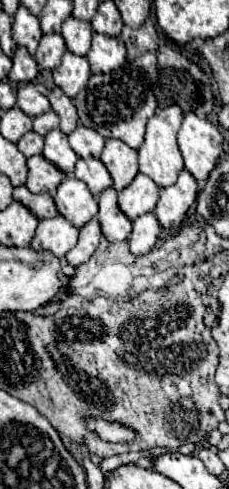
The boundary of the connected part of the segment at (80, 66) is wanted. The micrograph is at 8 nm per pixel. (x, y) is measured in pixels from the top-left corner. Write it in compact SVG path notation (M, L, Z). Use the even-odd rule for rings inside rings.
M66 51L64 57L62 57L62 63L56 67L54 83L56 83L68 97L76 97L76 93L82 91L84 85L88 85L90 75L92 75L92 73L90 73L88 59Z

